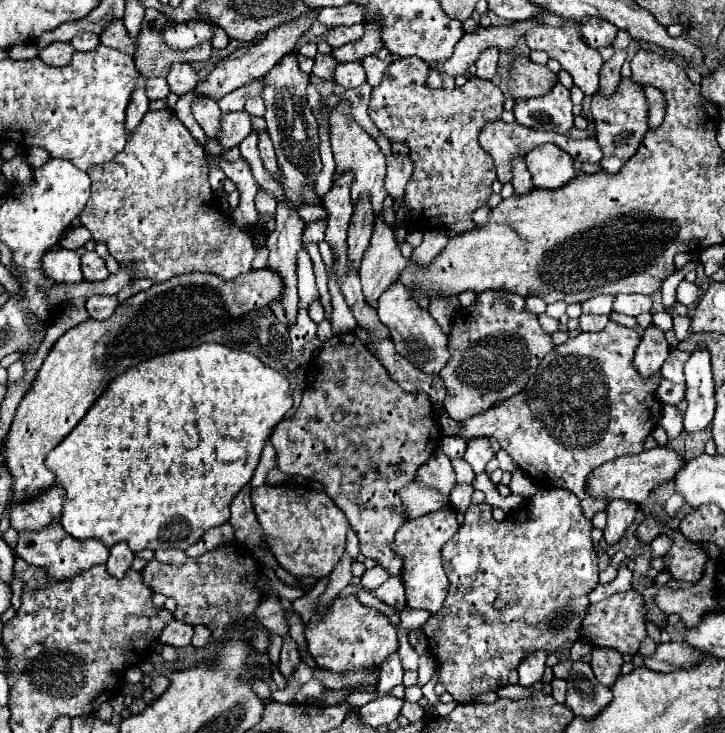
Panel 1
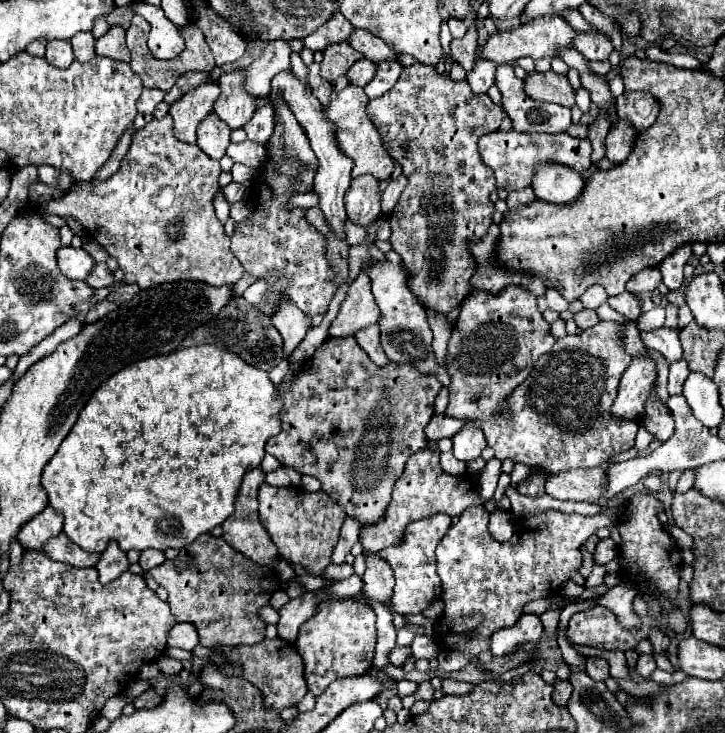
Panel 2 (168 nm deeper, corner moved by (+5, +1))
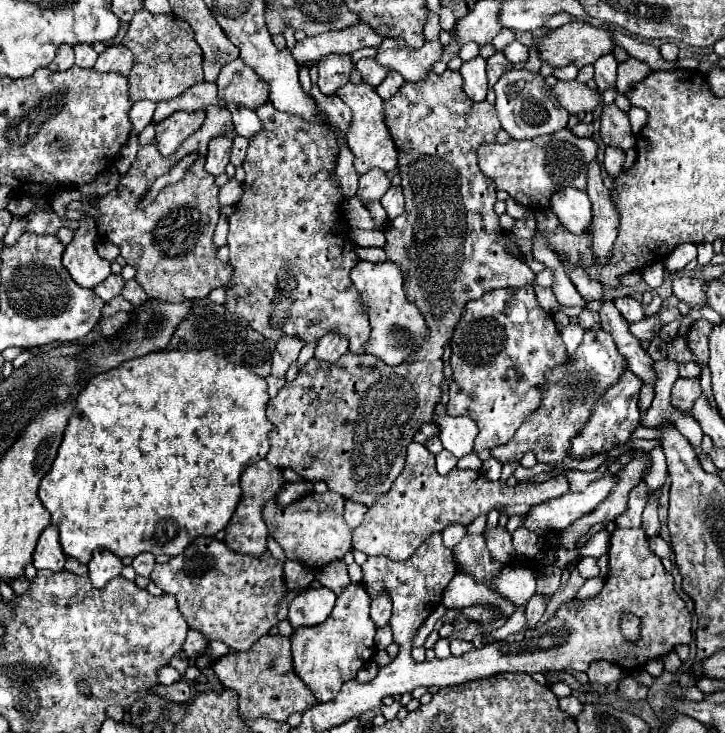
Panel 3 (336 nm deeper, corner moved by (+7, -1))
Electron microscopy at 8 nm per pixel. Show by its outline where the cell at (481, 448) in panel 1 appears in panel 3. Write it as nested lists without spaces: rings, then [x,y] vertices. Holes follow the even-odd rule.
[[[432,414],[432,424],[438,426],[438,438],[442,442],[442,446],[452,452],[456,458],[466,456],[468,452],[472,452],[472,444],[474,438],[478,434],[478,426],[468,418],[468,416],[438,416]]]

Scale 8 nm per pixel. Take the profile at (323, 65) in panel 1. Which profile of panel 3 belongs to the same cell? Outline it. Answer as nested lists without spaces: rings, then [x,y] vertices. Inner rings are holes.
[[[312,86],[312,98],[316,100],[318,108],[322,110],[322,114],[326,116],[328,124],[338,130],[342,136],[346,136],[348,128],[350,128],[350,122],[352,122],[352,112],[350,108],[344,106],[344,102],[336,96],[324,96],[318,86]]]

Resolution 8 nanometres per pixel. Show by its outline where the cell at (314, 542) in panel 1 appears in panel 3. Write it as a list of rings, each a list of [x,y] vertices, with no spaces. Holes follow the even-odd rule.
[[[328,490],[324,494],[302,496],[282,510],[276,506],[276,500],[272,500],[268,506],[264,506],[262,512],[270,534],[282,546],[288,560],[296,560],[312,568],[322,568],[334,560],[342,560],[344,554],[352,550],[352,530],[342,518],[344,498],[336,492]]]

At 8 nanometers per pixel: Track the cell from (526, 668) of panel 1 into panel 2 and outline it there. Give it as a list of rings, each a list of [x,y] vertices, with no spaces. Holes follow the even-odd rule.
[[[524,614],[512,628],[498,630],[492,634],[492,654],[494,656],[510,656],[514,650],[526,646],[526,644],[540,644],[544,634],[542,622],[536,614]]]

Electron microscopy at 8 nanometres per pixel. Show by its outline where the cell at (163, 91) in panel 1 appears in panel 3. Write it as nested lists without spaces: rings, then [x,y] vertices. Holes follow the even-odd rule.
[[[148,100],[134,102],[134,106],[130,110],[130,124],[132,124],[130,134],[136,134],[138,136],[152,122],[154,110],[156,110],[156,104],[154,102],[148,102]]]

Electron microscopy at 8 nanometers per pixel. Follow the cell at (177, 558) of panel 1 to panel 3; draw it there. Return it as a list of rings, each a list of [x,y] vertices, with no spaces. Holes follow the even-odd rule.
[[[140,554],[140,556],[136,556],[132,560],[132,566],[134,566],[138,576],[146,576],[148,578],[152,568],[154,568],[154,556],[152,554]]]

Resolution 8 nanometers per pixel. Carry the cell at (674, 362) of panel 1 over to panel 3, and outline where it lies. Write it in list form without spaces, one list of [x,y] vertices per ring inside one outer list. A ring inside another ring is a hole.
[[[678,378],[674,388],[672,388],[672,406],[680,408],[682,412],[692,410],[694,402],[700,398],[700,382],[698,380],[688,380],[688,378]]]

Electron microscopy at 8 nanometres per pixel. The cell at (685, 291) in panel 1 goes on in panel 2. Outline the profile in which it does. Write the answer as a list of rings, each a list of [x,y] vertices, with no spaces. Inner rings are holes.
[[[680,246],[674,254],[670,254],[670,258],[666,258],[666,262],[662,262],[660,272],[662,272],[662,282],[668,286],[668,290],[678,290],[684,282],[684,264],[686,260],[692,256],[690,246]]]

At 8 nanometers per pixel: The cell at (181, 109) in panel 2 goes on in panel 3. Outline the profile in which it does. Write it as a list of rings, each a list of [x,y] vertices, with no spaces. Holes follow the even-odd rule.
[[[174,112],[170,118],[160,122],[156,126],[158,152],[164,158],[172,156],[180,148],[180,144],[202,126],[204,118],[204,112]]]

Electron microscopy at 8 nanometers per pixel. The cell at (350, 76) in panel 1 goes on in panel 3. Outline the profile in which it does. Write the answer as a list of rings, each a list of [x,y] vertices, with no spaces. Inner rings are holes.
[[[362,58],[362,60],[356,64],[356,68],[360,70],[362,80],[368,82],[368,84],[372,84],[372,86],[378,86],[378,84],[386,78],[386,74],[388,74],[388,70],[386,70],[384,66],[380,66],[380,64],[378,64],[376,60],[372,60],[372,58]]]

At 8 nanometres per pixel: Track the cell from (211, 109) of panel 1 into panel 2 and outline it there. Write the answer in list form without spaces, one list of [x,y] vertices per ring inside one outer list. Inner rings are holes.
[[[210,112],[198,126],[198,146],[212,160],[220,160],[228,144],[230,144],[230,128]]]

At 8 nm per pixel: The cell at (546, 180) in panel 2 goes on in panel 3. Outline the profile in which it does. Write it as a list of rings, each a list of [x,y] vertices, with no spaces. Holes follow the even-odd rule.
[[[562,188],[556,192],[556,196],[552,196],[550,210],[572,234],[588,234],[592,224],[592,204],[586,192],[578,192],[576,188]]]

